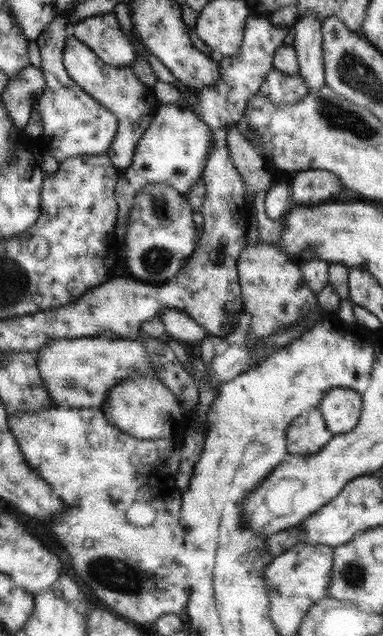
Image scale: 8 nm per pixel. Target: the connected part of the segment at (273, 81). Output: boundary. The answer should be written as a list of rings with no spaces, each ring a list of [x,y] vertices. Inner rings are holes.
[[[273,68],[266,74],[260,91],[276,106],[294,106],[302,101],[310,90],[298,73],[288,75]]]

